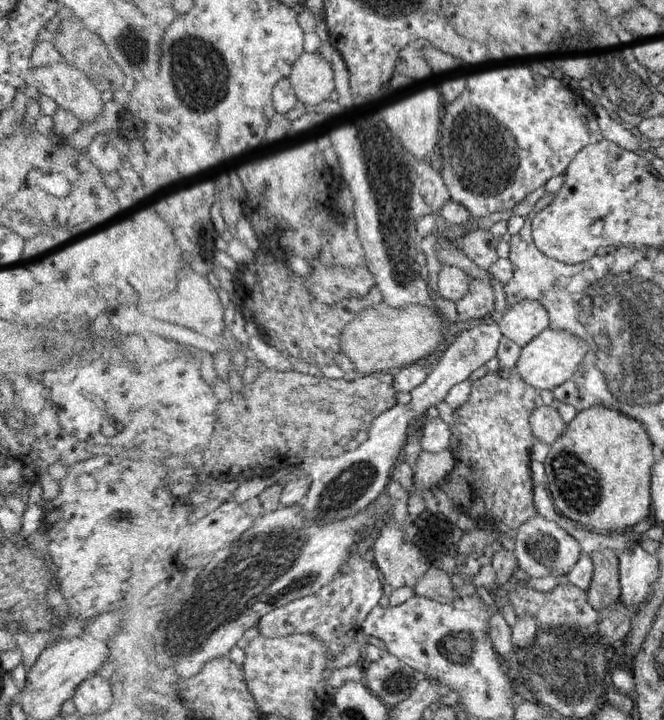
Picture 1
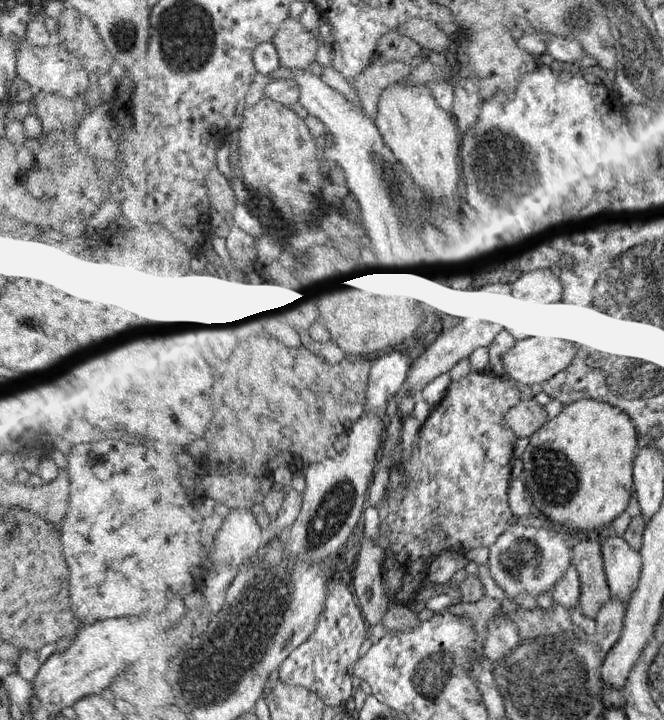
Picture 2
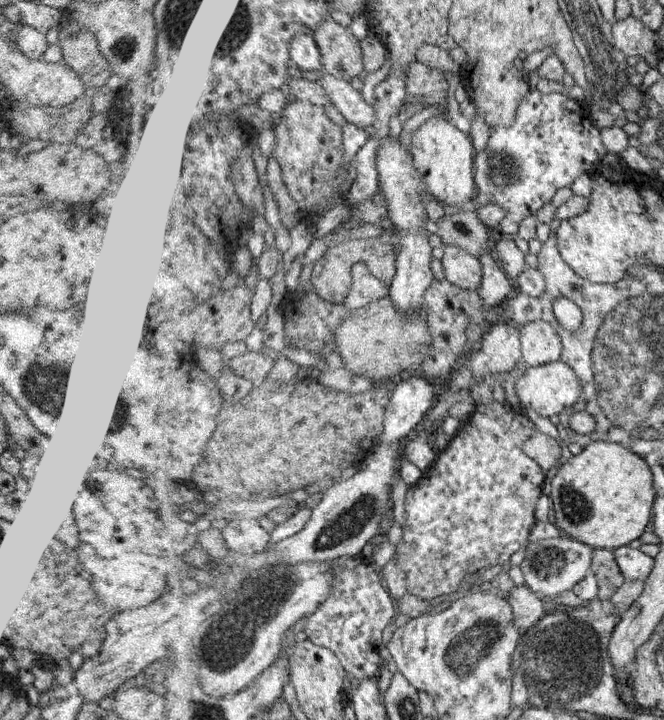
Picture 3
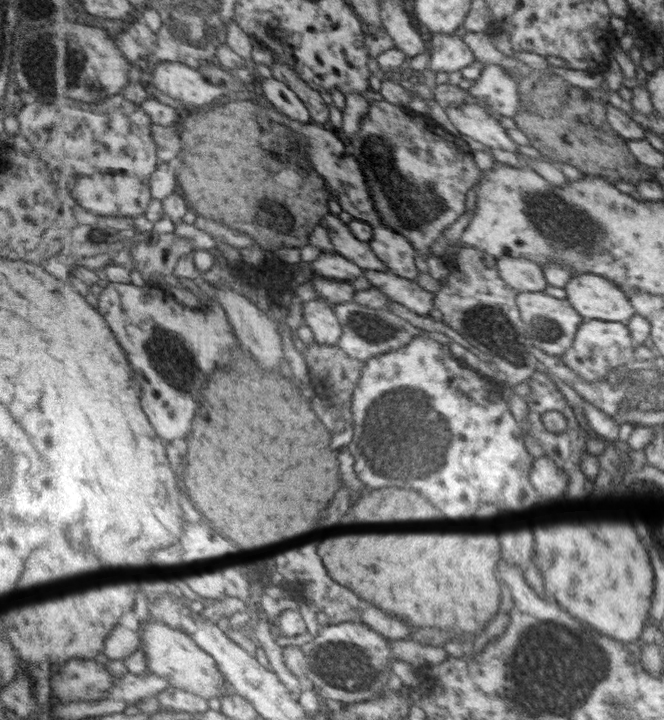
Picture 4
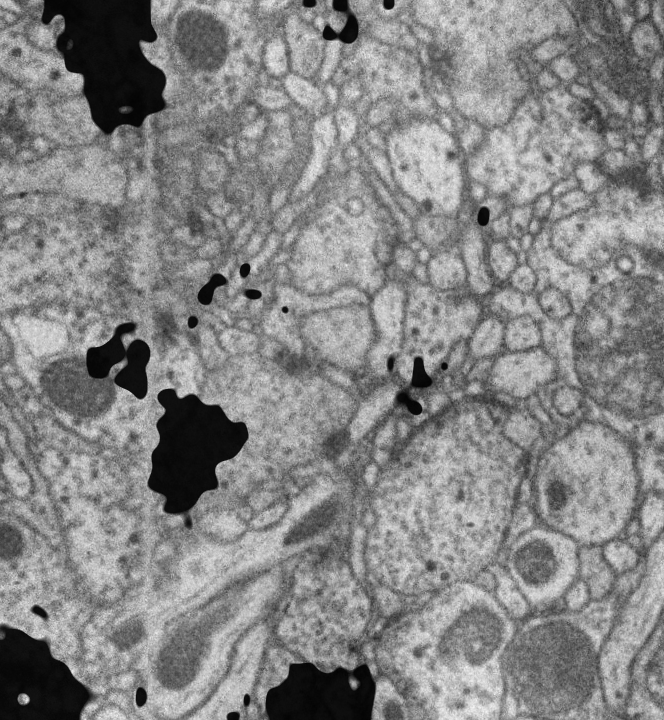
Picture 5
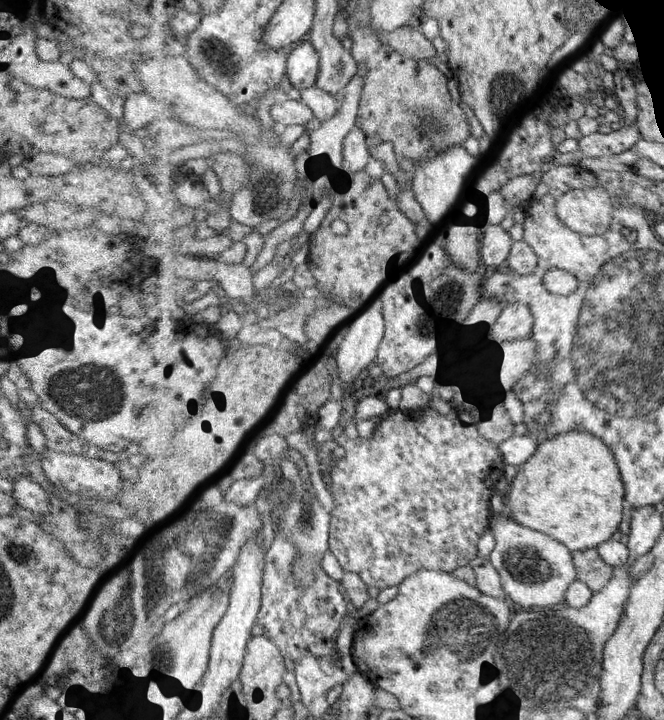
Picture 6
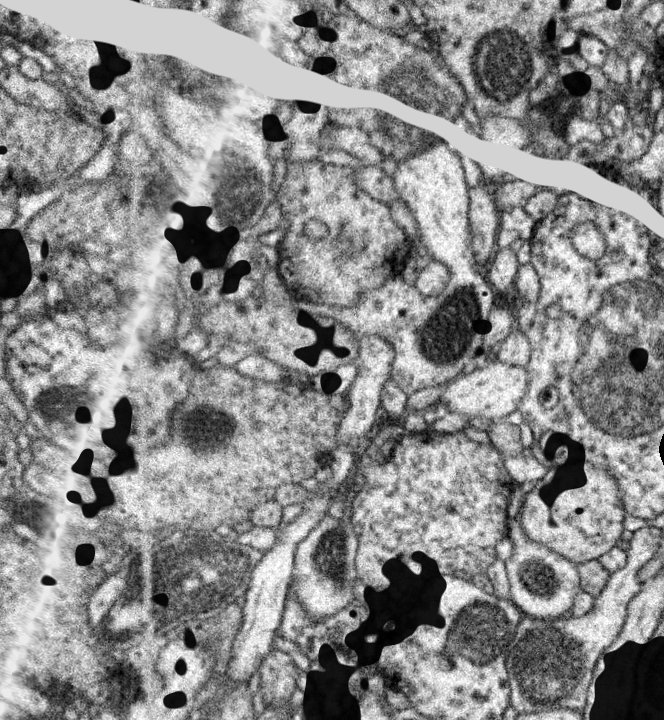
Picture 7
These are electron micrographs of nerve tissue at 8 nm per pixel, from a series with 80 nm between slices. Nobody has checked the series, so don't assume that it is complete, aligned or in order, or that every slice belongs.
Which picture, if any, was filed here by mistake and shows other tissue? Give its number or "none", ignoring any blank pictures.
4

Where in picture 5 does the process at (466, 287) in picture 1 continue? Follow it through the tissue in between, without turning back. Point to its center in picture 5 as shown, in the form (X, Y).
(448, 271)

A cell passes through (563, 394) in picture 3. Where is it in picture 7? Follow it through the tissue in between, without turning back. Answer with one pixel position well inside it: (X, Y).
(497, 390)

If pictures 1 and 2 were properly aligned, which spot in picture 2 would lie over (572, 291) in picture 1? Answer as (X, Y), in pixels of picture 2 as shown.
(601, 266)

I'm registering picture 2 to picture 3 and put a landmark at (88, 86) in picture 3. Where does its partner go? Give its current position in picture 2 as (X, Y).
(92, 72)

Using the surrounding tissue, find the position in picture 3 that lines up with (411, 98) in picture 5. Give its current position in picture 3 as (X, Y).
(440, 113)

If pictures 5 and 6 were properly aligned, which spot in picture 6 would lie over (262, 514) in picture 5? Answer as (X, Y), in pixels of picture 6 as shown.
(240, 484)

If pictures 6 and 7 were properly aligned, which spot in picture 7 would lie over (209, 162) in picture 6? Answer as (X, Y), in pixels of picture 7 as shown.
(179, 186)

